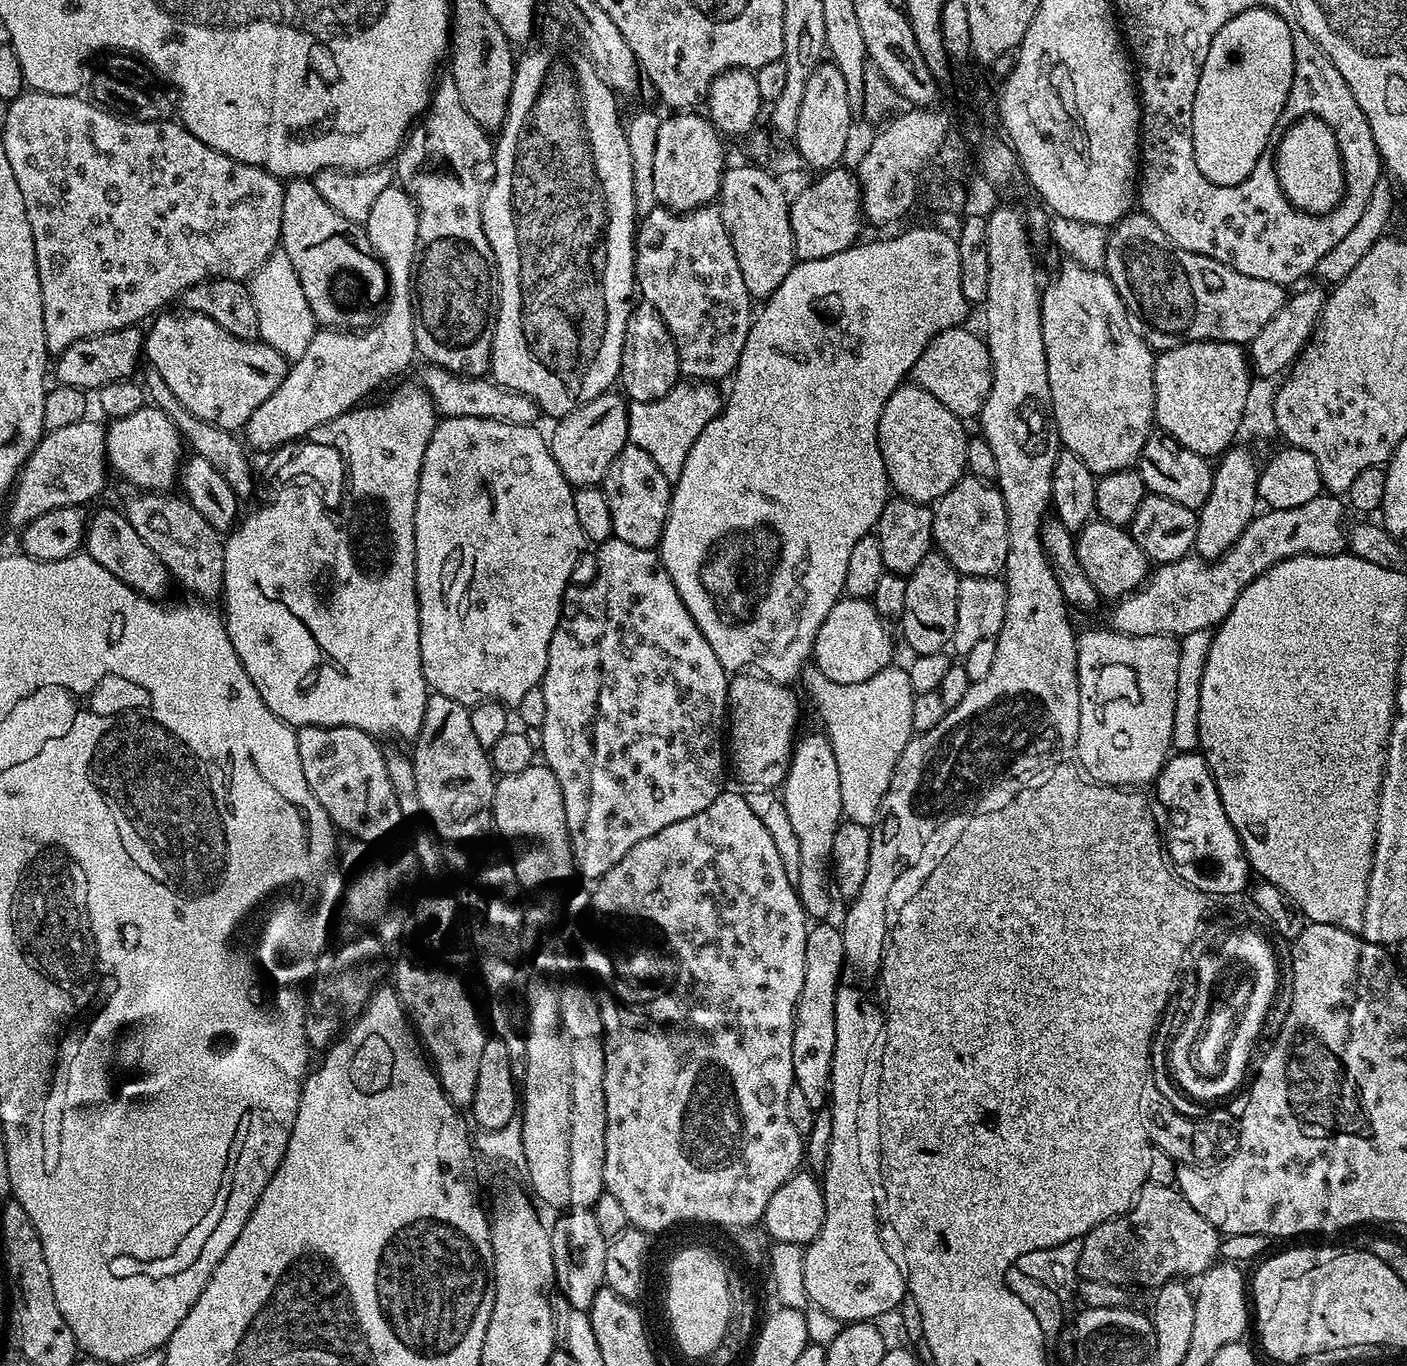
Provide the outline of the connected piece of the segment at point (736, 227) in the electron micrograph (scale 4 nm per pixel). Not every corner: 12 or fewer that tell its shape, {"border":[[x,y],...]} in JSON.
{"border":[[725,167],[720,217],[753,301],[798,262],[789,193],[766,169]]}

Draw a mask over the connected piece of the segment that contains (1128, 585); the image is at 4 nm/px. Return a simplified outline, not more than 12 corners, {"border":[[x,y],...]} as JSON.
{"border":[[1099,518],[1076,536],[1086,578],[1105,601],[1150,575],[1131,531]]}

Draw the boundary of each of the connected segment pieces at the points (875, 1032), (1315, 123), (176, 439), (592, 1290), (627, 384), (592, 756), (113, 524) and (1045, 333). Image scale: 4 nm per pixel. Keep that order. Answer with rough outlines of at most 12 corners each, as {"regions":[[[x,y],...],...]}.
{"regions":[[[834,998],[826,1214],[806,1294],[842,1322],[906,1300],[880,1237],[885,1013]],[[1295,121],[1274,163],[1303,212],[1341,201],[1344,164],[1332,128]],[[161,408],[112,420],[106,460],[136,490],[168,492],[182,437]],[[587,1208],[551,1225],[555,1287],[588,1312],[609,1240]],[[637,303],[628,319],[618,384],[653,402],[680,379],[662,314]],[[595,549],[542,687],[589,882],[725,791],[729,673]],[[119,507],[87,517],[82,548],[159,601],[174,581]],[[1072,259],[1040,297],[1060,443],[1097,478],[1154,432],[1156,356]]]}

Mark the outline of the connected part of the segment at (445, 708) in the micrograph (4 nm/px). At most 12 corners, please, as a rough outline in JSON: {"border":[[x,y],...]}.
{"border":[[429,695],[410,755],[441,841],[493,827],[498,779],[454,698]]}

